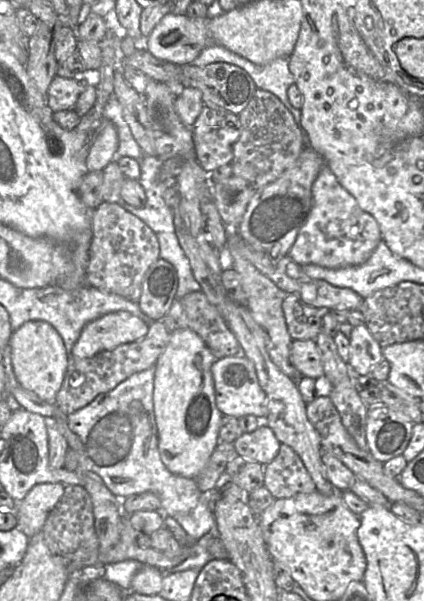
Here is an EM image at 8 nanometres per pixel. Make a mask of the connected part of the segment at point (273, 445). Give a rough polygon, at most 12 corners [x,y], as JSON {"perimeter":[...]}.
{"perimeter":[[262,422],[241,433],[237,455],[266,465],[281,442]]}

